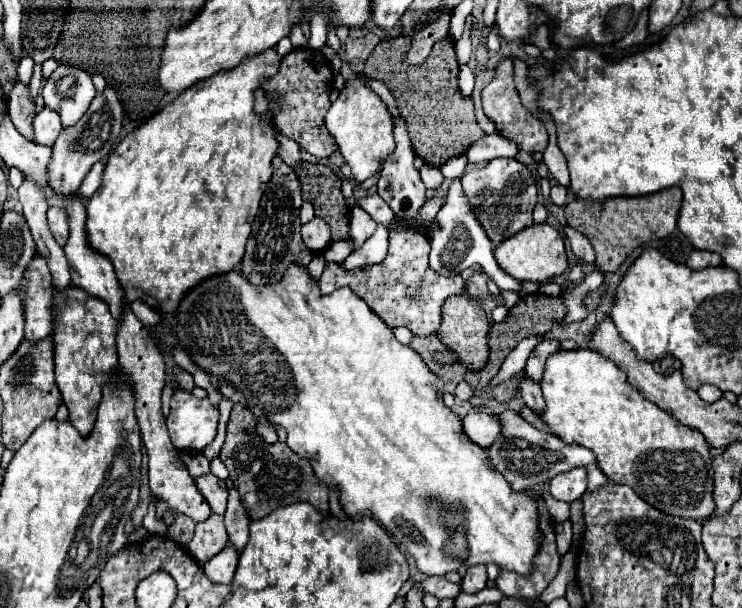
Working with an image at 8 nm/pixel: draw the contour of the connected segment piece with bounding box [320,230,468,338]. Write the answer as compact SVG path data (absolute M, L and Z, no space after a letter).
M390 230L390 248L388 248L386 258L380 262L384 266L388 286L370 282L368 266L356 268L356 270L346 270L342 264L328 262L324 268L324 274L320 276L320 288L324 294L330 294L336 288L350 286L356 294L362 296L362 300L366 300L366 304L372 306L372 310L390 328L406 326L416 336L428 338L440 328L442 304L450 296L466 296L468 294L468 284L464 282L464 278L460 274L454 278L446 278L446 276L432 272L432 268L428 264L428 252L430 252L430 244L424 234L420 234L416 230Z

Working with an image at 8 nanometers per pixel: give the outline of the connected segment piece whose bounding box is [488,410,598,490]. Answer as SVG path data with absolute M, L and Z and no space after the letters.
M504 410L500 414L500 420L504 424L504 436L496 440L492 448L488 448L488 454L494 468L504 474L504 478L512 484L514 490L540 490L540 486L546 480L552 480L556 474L568 472L576 466L596 466L598 462L594 452L590 452L588 448L578 444L564 444L558 436L530 426L514 410Z

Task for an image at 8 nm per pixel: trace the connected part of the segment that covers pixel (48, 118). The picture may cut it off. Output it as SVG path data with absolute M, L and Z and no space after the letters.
M42 108L32 120L32 130L34 130L32 142L40 144L40 146L52 146L56 142L58 134L62 132L60 116L56 112L52 112L50 108Z

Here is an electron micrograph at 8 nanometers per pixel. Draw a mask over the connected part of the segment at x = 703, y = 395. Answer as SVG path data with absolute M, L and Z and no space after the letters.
M705 384L701 386L698 390L699 397L704 400L704 402L712 403L723 397L723 393L716 388L716 386L711 384Z

